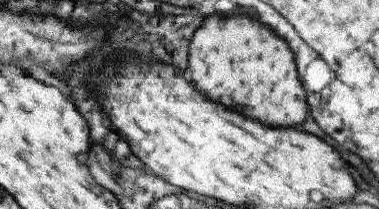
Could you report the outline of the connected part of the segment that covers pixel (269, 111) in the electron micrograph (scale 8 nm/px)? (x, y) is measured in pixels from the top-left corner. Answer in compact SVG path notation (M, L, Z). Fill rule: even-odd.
M210 16L195 30L188 46L188 66L183 70L192 86L212 103L221 104L246 118L257 120L266 126L298 128L307 117L305 90L297 78L292 52L286 42L274 36L266 26L260 26L248 18L222 18Z

